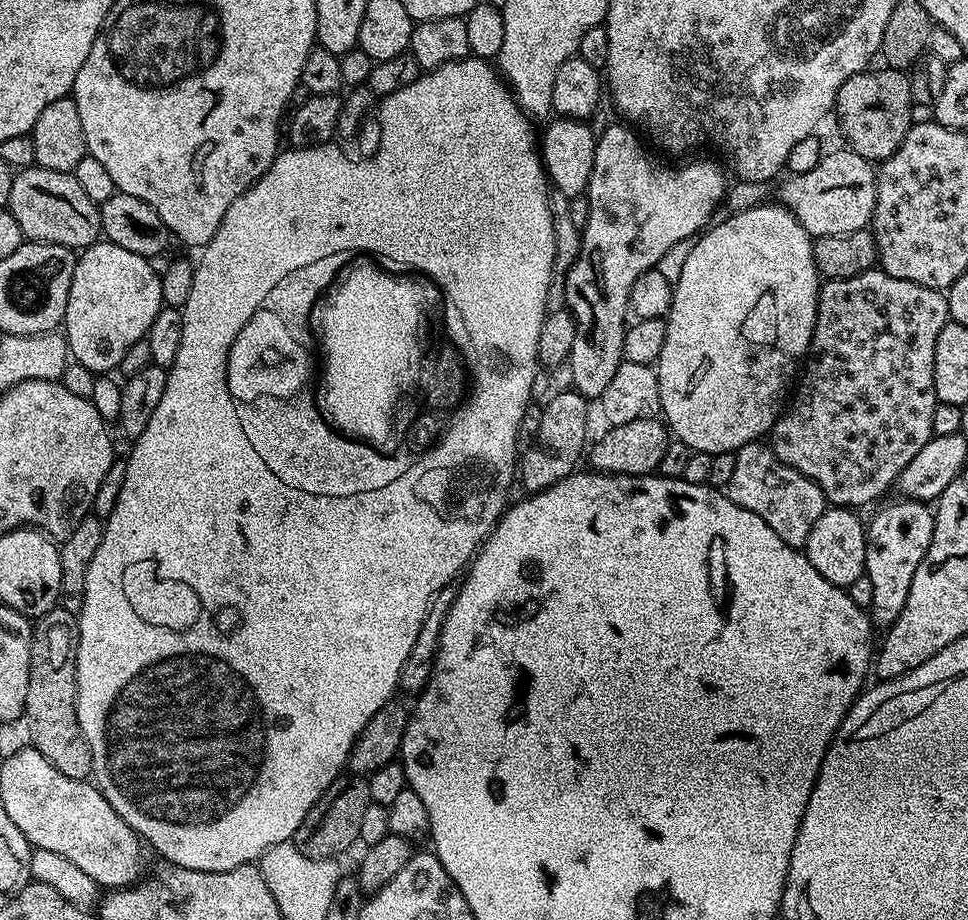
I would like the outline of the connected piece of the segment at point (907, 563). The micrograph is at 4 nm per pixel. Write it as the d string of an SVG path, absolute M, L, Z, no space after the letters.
M896 498L885 508L877 507L876 513L866 524L866 562L864 575L870 578L874 589L874 602L870 609L872 623L877 629L886 630L902 614L906 597L910 595L910 582L918 571L918 562L926 558L934 534L936 517L925 501L911 498Z

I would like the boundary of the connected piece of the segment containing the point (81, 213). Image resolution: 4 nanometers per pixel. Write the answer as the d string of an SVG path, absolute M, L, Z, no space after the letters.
M21 168L16 172L14 187L10 190L9 212L18 218L18 226L22 226L25 241L38 244L57 244L63 248L83 250L101 239L100 209L88 195L78 186L75 175L71 172L46 170L45 168Z

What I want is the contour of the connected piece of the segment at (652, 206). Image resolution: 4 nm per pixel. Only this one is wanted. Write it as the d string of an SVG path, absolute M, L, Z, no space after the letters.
M609 123L604 132L596 137L594 170L590 170L586 193L590 214L580 233L580 253L564 279L564 302L576 324L566 369L572 375L571 387L586 398L599 398L606 386L610 386L614 370L618 370L624 360L624 329L630 320L628 303L634 282L638 282L638 277L646 274L646 270L657 267L662 254L666 254L670 246L692 240L701 230L707 229L713 219L712 211L719 206L728 188L723 170L708 160L680 164L677 168L659 164L632 133L635 131L627 123L619 123Z

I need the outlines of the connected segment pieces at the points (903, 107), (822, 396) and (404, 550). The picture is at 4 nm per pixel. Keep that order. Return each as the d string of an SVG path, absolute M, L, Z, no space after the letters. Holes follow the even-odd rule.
M884 66L881 69L881 72L865 70L846 78L836 92L834 109L834 116L840 119L840 128L848 139L847 147L873 162L890 158L914 123L911 79L894 68Z
M873 270L871 272L863 272L854 278L838 278L837 280L824 280L820 286L820 293L818 294L818 314L816 315L816 325L814 326L814 334L812 335L812 344L808 347L808 354L806 363L802 368L802 375L798 380L798 387L795 389L794 395L791 397L790 403L781 411L776 424L772 427L770 433L770 447L772 453L782 462L786 462L786 466L790 466L794 470L798 470L806 478L814 481L824 492L825 501L829 505L839 506L842 508L851 508L853 510L860 510L863 504L875 505L880 495L889 487L890 489L895 485L896 480L902 474L902 470L906 470L906 466L910 466L910 462L914 459L914 454L918 454L918 450L922 450L922 446L926 446L926 442L931 440L932 435L932 419L934 418L934 410L938 403L936 399L936 391L934 390L934 350L938 346L938 334L942 334L942 330L950 323L948 319L948 297L943 291L927 288L926 286L918 286L918 282L906 282L902 278L890 278L890 274L886 274L883 270Z
M479 58L455 60L446 62L437 68L427 69L414 82L410 82L410 86L402 86L402 90L394 90L394 94L383 97L379 101L378 112L379 108L380 145L377 146L376 153L369 160L351 160L342 149L335 148L335 143L332 142L326 144L324 150L281 151L266 170L266 174L258 178L258 182L250 185L241 196L234 198L230 210L226 210L226 218L222 218L222 226L218 226L218 234L214 234L214 238L210 238L210 242L204 245L199 253L200 261L198 259L195 261L194 286L190 286L190 298L186 298L182 309L182 343L178 346L178 358L171 368L167 369L166 390L162 390L162 399L159 400L154 414L150 414L150 422L146 422L146 430L142 430L142 434L135 437L133 444L136 445L133 446L132 453L126 456L126 482L122 482L122 494L118 494L118 506L114 506L114 510L104 520L104 537L98 545L98 551L94 553L93 560L90 561L90 570L86 570L86 594L84 604L78 613L80 645L76 659L76 713L78 722L82 726L82 734L90 746L91 779L106 798L106 802L114 806L116 813L135 830L141 841L149 849L152 847L158 855L165 856L163 859L169 864L176 865L177 868L189 868L203 872L234 870L234 866L259 861L260 856L270 846L291 841L298 826L302 826L302 818L306 818L306 814L318 802L318 798L322 798L324 791L345 771L350 750L358 734L366 730L366 722L370 722L370 718L374 718L374 714L378 714L382 706L390 703L395 697L392 695L397 695L402 662L406 662L415 640L418 639L424 619L428 616L428 607L432 605L432 600L443 588L449 587L465 571L466 565L476 555L480 545L487 540L488 533L495 528L496 521L504 515L506 505L509 503L508 487L514 484L514 477L518 472L515 440L518 438L518 424L522 420L522 414L525 413L526 406L533 403L530 384L538 369L539 334L542 333L542 324L548 312L546 294L550 290L552 271L556 261L554 218L548 201L550 181L548 173L544 171L544 162L538 147L538 132L532 129L533 121L518 106L504 77L489 61ZM362 254L389 260L416 274L425 272L424 276L438 289L442 304L444 300L442 320L444 316L445 326L443 327L446 329L447 339L452 341L452 345L459 352L467 375L470 377L470 384L472 380L472 393L469 391L463 403L451 413L453 414L452 421L449 422L444 437L432 449L421 451L416 457L420 468L424 468L424 460L428 460L428 468L432 468L432 476L428 476L428 468L424 468L424 476L420 476L420 468L416 468L416 472L406 470L400 474L399 467L392 465L389 460L379 459L376 455L366 453L363 446L352 447L352 444L348 444L341 433L332 432L332 424L324 421L322 410L318 407L319 395L316 391L320 385L322 360L318 356L318 350L314 350L310 344L310 326L314 318L314 305L322 293L338 278L338 274L344 274L346 266L350 266L354 258Z

